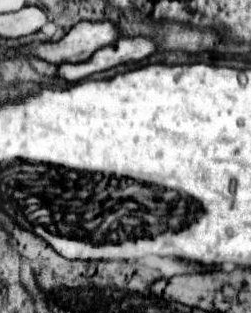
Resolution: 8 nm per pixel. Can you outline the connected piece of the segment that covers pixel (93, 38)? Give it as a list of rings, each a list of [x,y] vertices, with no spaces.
[[[79,22],[77,26],[73,26],[59,42],[43,42],[35,48],[31,46],[25,46],[21,48],[19,52],[27,54],[27,56],[33,56],[37,54],[39,58],[51,62],[51,64],[63,64],[63,62],[71,62],[71,64],[79,64],[79,62],[85,62],[89,60],[97,50],[105,48],[105,46],[115,46],[115,42],[121,38],[121,30],[115,22]]]

